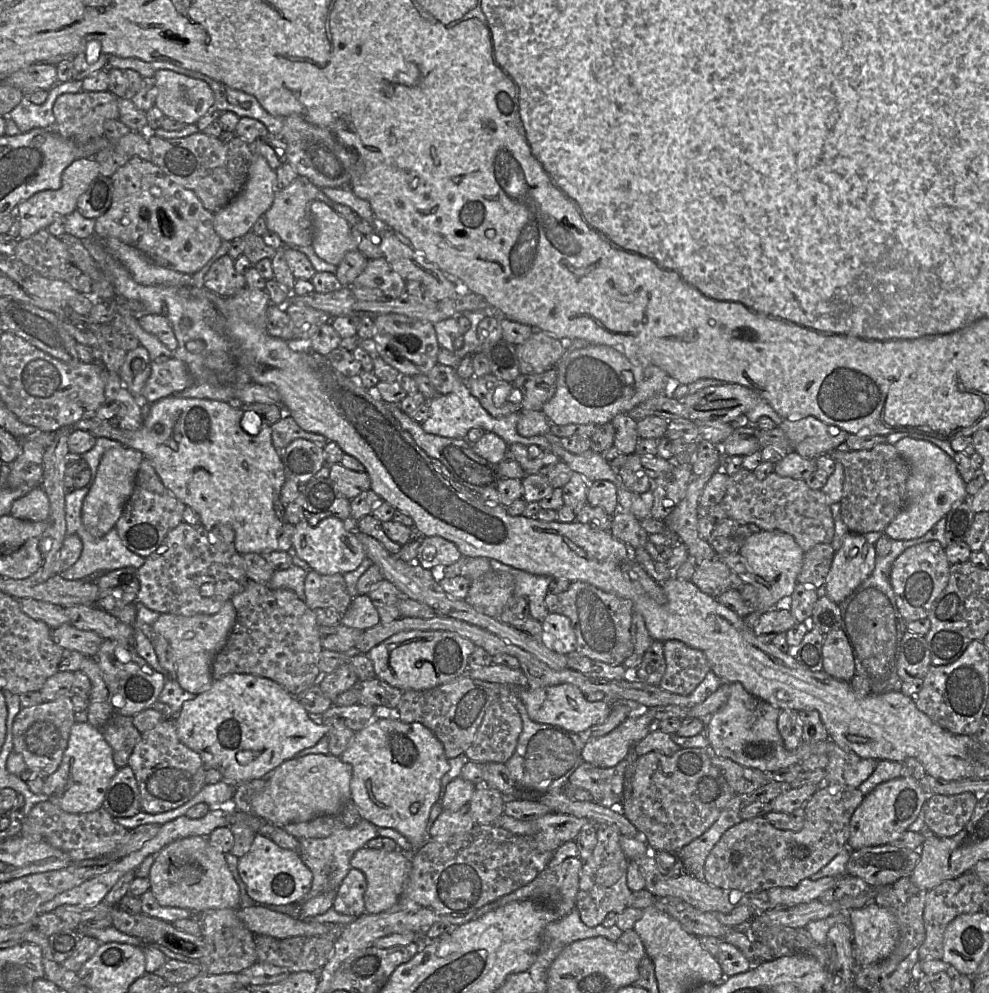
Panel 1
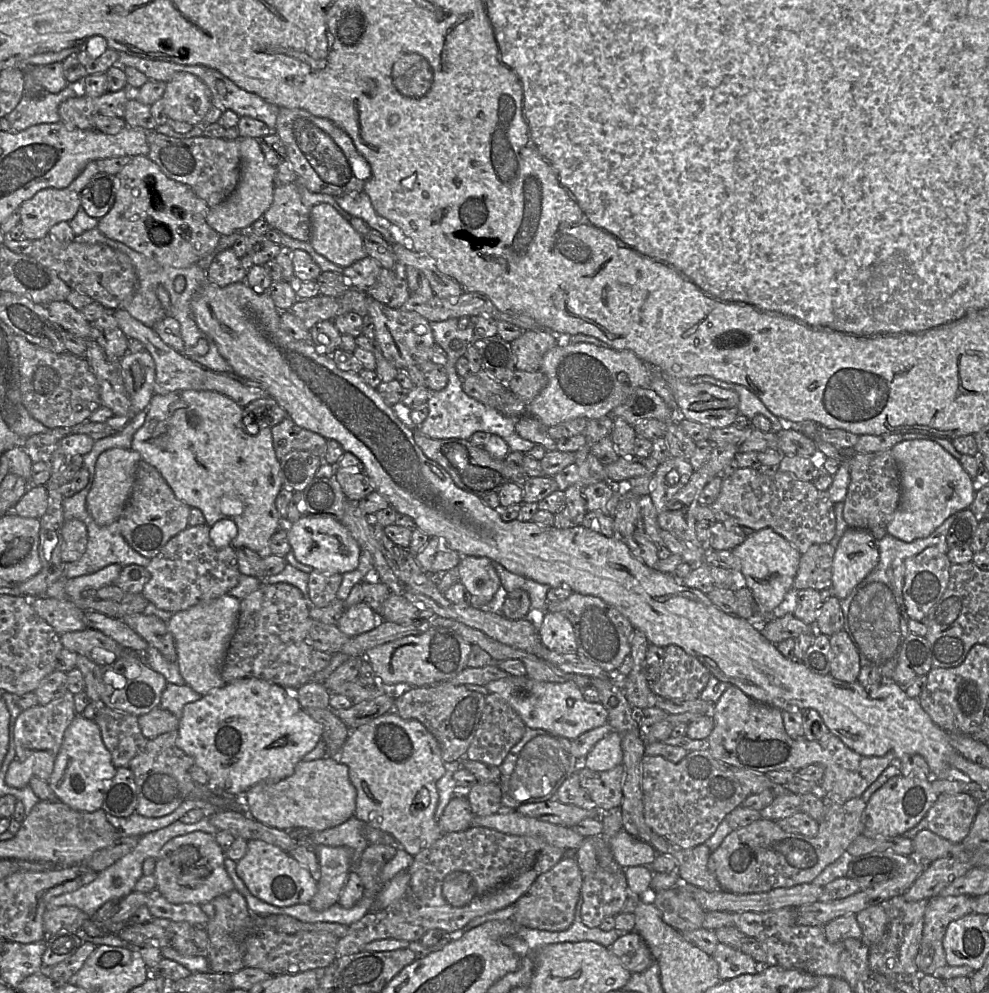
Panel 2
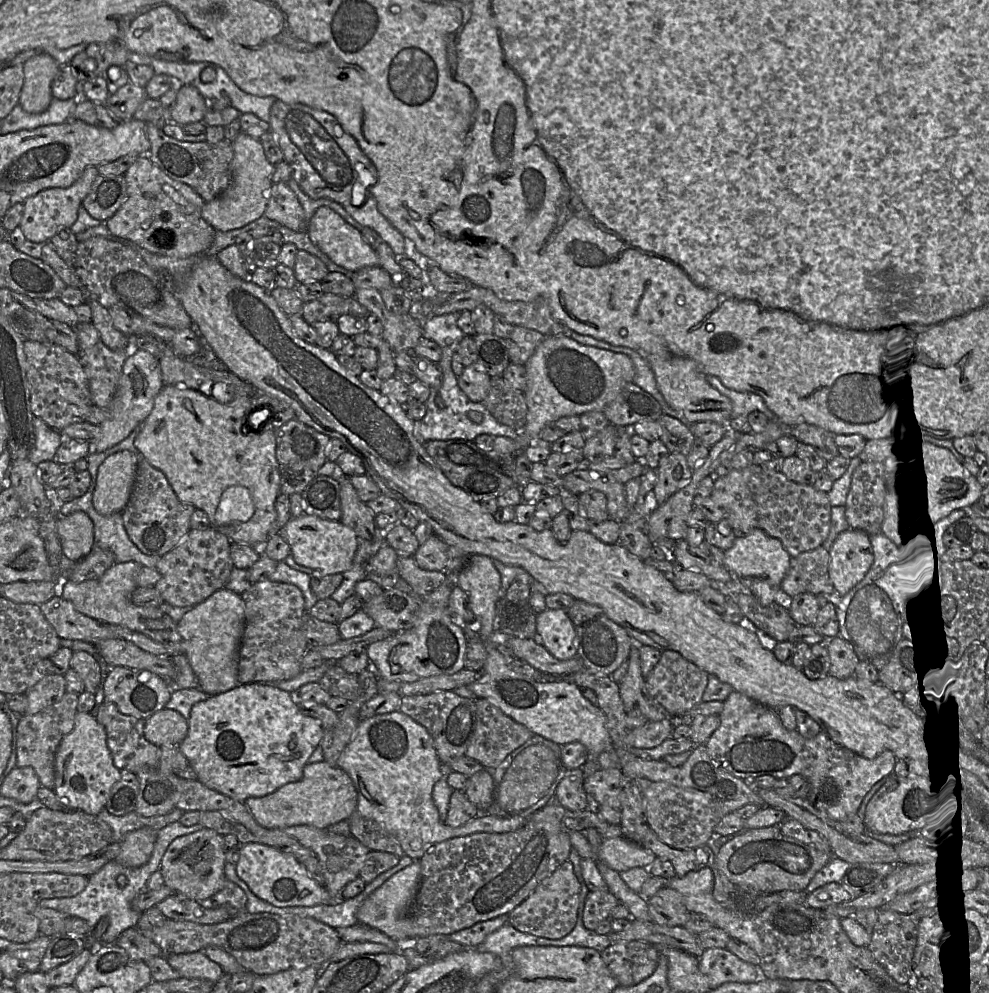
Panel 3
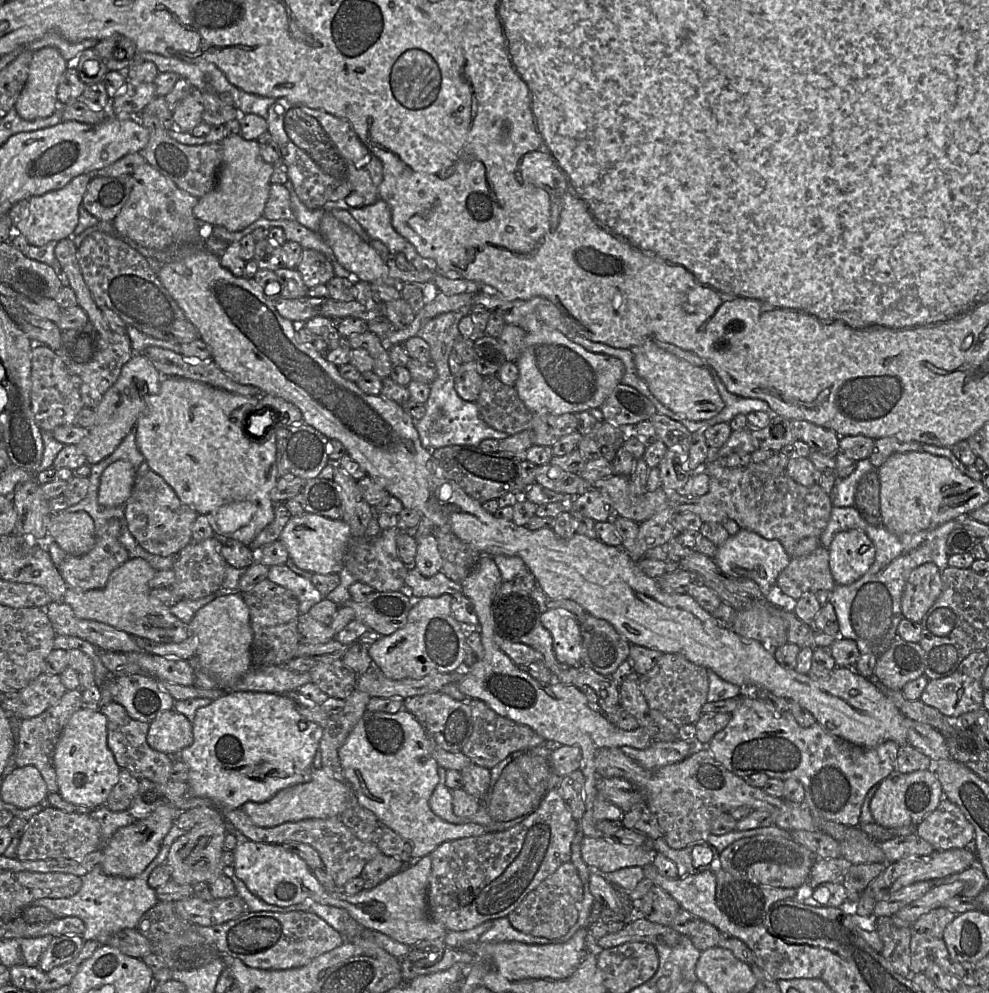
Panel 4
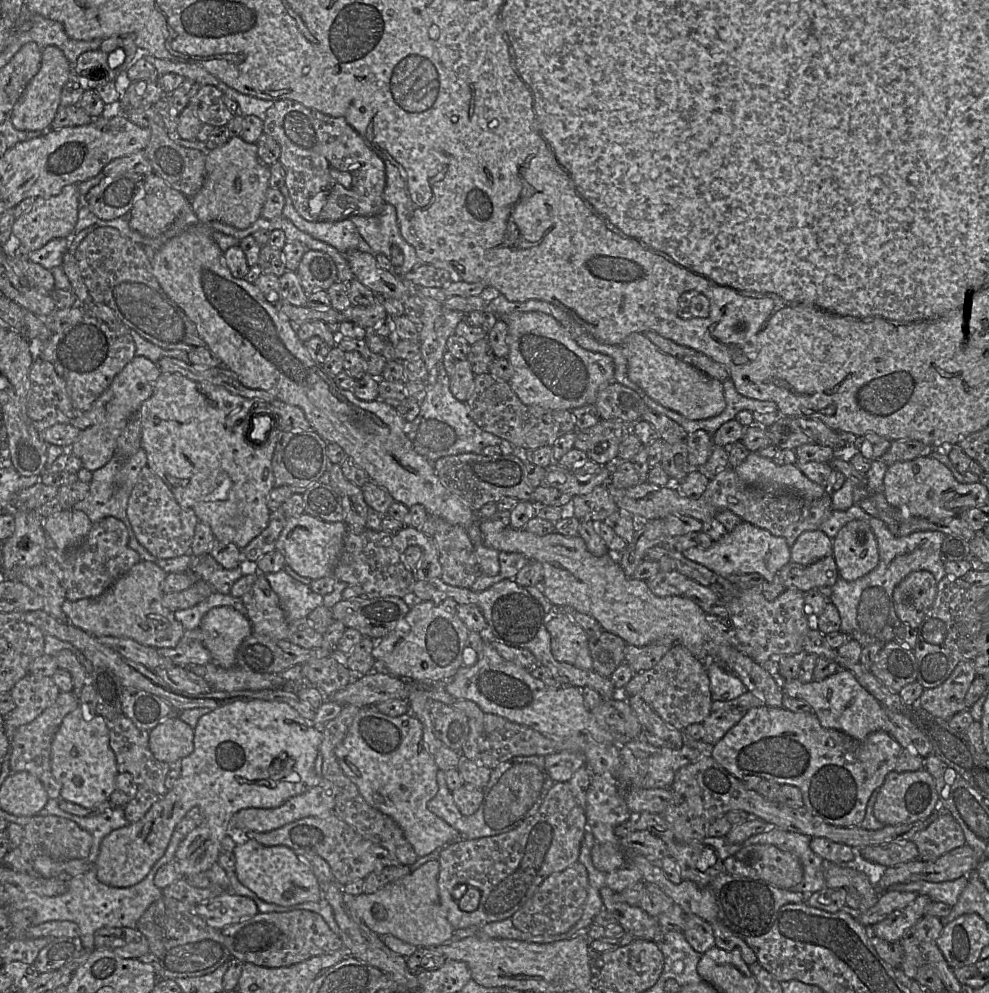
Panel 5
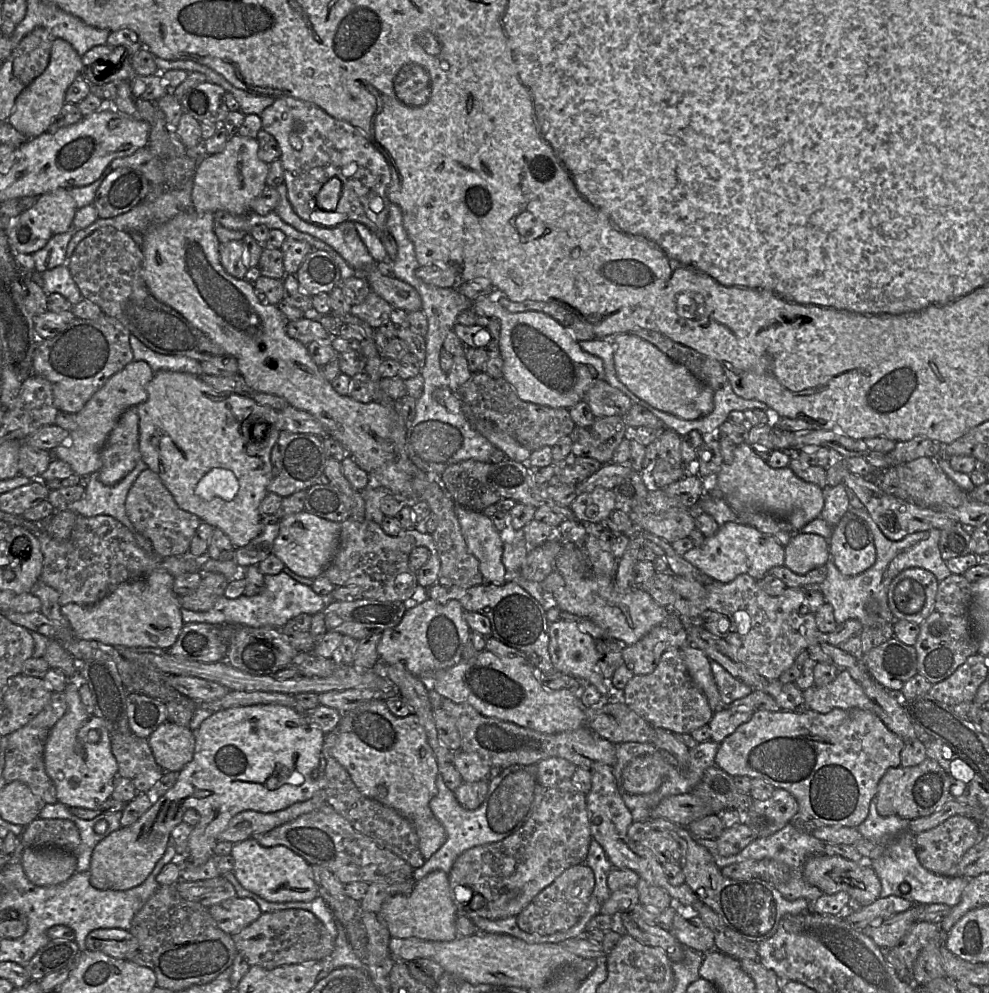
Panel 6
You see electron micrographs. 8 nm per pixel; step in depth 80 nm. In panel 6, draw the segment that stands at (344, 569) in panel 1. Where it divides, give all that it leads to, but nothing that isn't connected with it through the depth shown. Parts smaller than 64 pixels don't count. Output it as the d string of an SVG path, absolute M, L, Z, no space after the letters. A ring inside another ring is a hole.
M305 510L290 514L280 520L272 554L297 575L315 579L323 576L324 570L332 561L339 546L340 531L341 523L326 520Z

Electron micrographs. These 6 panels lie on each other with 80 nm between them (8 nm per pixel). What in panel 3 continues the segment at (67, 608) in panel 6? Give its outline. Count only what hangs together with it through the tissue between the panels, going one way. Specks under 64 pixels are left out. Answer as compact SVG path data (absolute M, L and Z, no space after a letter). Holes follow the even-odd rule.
M133 561L115 563L99 579L75 583L65 578L59 584L58 595L72 602L80 613L103 624L125 627L161 644L181 642L177 623L159 607L140 607L132 602L132 593L138 587L137 574L141 567L143 566Z

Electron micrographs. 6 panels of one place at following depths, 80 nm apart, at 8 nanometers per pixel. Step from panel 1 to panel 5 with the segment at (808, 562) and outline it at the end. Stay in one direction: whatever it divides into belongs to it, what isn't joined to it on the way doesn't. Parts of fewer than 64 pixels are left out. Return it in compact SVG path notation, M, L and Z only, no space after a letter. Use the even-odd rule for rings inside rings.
M832 555L809 565L790 561L777 572L777 575L786 588L796 588L802 592L832 587L838 579L838 571Z

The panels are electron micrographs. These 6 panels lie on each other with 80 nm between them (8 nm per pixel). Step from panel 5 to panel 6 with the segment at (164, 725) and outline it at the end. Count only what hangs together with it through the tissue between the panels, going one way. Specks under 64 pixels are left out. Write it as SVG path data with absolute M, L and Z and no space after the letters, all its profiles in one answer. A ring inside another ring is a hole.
M171 721L162 723L148 738L157 764L165 772L179 773L195 752L194 732Z

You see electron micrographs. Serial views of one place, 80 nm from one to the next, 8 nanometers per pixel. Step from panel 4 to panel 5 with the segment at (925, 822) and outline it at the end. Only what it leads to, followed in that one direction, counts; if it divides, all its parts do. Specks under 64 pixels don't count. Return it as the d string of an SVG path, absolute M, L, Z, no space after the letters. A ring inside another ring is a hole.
M942 812L926 829L912 839L922 861L934 861L951 850L966 844L961 825L949 812Z

